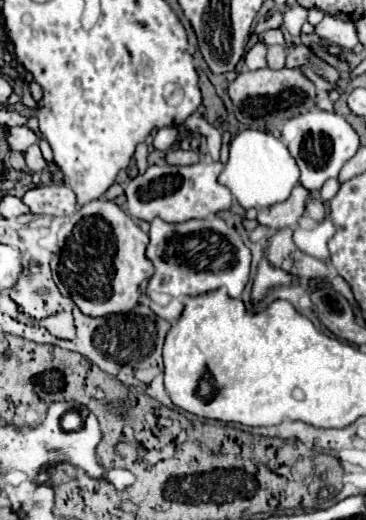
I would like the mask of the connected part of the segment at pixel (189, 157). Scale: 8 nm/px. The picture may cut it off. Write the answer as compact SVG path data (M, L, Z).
M170 150L166 152L166 162L172 166L188 166L188 164L196 164L198 162L198 152L184 152L184 150Z

